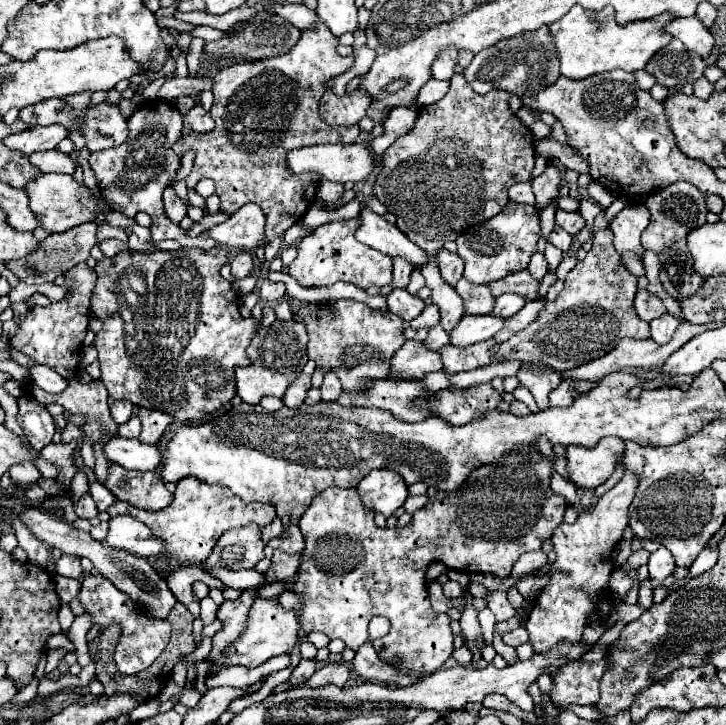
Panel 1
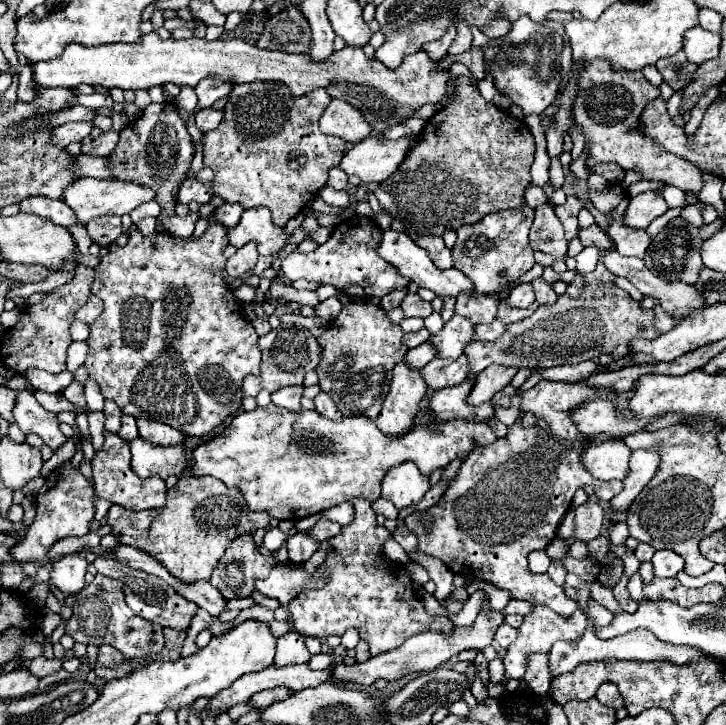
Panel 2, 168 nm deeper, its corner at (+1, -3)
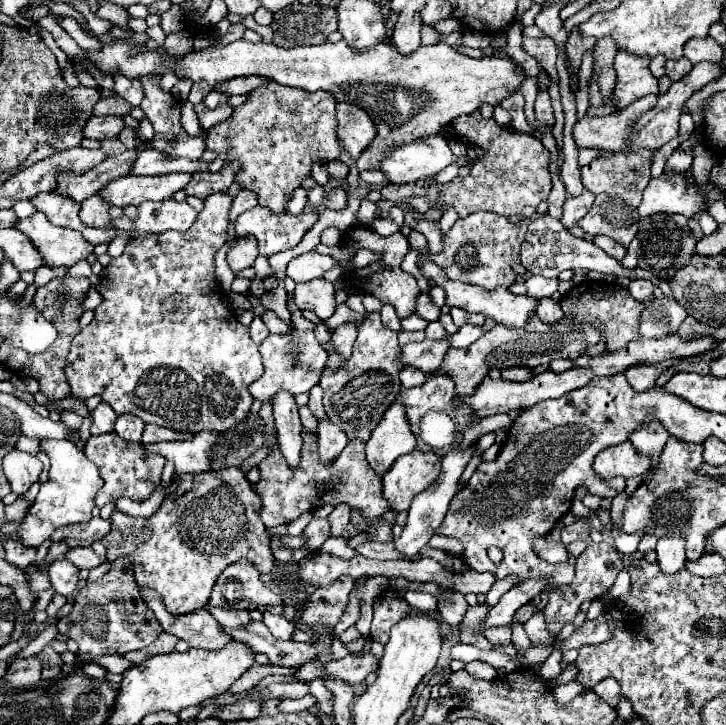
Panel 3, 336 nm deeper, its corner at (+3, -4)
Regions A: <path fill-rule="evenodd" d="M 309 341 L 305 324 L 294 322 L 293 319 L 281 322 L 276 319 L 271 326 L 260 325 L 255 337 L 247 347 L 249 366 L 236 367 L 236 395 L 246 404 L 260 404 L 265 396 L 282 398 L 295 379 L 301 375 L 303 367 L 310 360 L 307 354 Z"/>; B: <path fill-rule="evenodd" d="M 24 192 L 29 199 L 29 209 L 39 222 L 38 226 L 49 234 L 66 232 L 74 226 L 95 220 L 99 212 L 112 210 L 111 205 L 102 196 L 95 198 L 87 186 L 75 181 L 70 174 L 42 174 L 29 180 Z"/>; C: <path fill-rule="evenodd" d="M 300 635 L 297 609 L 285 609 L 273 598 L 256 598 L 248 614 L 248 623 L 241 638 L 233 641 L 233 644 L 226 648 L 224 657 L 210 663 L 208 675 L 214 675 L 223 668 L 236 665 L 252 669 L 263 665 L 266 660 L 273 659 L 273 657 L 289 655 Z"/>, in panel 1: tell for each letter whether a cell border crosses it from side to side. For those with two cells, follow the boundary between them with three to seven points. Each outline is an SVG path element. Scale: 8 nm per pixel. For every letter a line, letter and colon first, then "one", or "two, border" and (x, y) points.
A: one
B: one
C: one

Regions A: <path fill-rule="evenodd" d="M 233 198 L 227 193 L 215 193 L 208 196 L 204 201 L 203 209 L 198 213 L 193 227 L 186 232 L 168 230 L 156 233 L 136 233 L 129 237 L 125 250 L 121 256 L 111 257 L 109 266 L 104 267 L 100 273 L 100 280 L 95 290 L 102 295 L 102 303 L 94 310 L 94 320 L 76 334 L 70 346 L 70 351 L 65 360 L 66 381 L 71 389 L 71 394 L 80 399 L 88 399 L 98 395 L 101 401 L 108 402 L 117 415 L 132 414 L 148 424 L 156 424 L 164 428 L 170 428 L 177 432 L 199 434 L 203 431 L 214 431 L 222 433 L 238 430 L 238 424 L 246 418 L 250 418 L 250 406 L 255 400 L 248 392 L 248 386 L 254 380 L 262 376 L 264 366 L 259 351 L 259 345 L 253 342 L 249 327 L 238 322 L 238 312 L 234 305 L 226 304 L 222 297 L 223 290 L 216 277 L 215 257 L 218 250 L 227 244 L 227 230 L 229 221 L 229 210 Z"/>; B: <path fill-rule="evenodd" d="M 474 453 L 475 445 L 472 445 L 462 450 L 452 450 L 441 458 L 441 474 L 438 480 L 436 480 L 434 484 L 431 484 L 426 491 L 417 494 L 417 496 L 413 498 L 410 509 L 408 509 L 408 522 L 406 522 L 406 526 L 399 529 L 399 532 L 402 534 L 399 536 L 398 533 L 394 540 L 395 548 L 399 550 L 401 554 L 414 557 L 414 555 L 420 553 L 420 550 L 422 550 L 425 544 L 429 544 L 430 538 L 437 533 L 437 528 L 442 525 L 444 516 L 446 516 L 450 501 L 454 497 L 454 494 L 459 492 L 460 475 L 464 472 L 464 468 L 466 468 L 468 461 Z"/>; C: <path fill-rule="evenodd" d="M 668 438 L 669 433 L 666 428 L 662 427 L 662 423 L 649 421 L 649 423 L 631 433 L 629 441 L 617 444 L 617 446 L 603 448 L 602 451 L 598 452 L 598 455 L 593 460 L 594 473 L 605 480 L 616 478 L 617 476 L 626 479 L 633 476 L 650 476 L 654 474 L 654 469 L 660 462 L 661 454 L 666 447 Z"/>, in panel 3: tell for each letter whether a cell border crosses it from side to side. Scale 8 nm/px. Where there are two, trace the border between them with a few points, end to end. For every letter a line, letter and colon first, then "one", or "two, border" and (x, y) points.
A: one
B: one
C: two, border (628, 441), (636, 451), (650, 460), (648, 470), (642, 475)

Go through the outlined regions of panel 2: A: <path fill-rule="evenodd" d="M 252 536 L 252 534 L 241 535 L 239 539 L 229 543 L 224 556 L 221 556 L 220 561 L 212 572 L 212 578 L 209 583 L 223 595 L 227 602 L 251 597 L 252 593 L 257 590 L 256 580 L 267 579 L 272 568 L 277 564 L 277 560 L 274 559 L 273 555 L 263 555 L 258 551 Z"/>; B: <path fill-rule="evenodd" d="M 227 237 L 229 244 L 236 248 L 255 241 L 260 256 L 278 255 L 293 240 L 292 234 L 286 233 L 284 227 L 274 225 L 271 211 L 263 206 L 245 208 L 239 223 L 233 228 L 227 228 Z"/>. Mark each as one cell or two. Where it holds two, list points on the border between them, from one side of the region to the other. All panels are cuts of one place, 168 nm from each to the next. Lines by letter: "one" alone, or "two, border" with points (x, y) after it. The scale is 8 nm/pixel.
A: one
B: one

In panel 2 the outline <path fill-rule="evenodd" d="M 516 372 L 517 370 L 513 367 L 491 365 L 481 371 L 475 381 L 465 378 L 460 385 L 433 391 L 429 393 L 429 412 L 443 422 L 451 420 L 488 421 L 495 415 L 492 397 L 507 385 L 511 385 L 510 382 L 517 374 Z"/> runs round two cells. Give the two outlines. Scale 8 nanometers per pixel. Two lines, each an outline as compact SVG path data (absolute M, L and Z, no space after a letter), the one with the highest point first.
M491 365L481 371L473 384L472 392L469 392L467 403L479 406L494 397L495 393L502 391L507 385L511 385L512 378L517 370L513 367Z
M465 378L460 385L429 393L429 412L443 422L451 420L488 421L494 418L495 405L492 400L479 406L467 403L468 394L472 392L474 382Z

